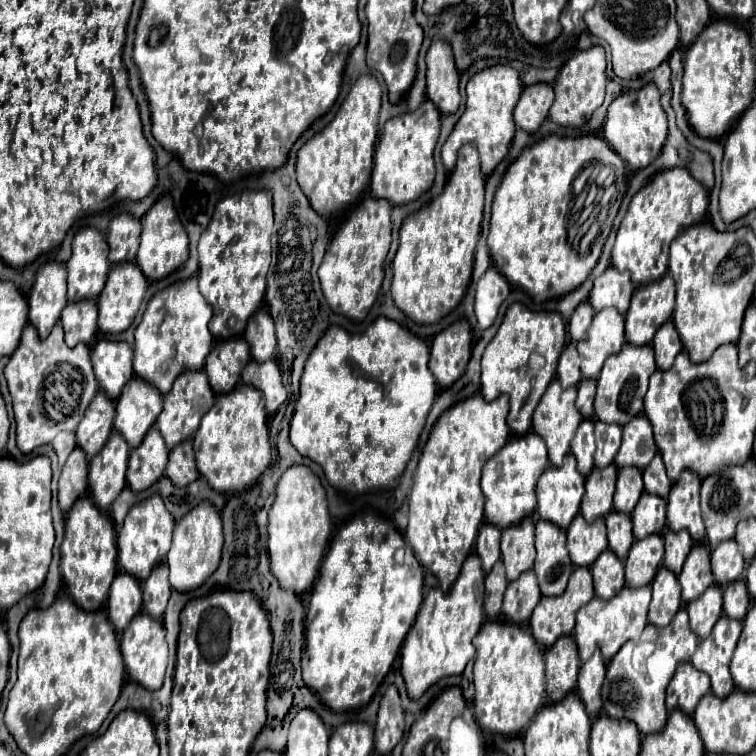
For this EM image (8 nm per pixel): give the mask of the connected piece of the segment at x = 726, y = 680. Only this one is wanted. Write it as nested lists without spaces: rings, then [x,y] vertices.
[[[721,615],[711,635],[703,639],[691,659],[693,667],[711,677],[711,691],[717,697],[727,697],[733,691],[733,679],[729,673],[729,661],[741,635],[741,621]]]

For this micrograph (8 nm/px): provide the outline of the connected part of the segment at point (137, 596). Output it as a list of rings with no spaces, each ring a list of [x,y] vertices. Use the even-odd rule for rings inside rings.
[[[117,573],[107,599],[109,619],[117,631],[123,631],[129,625],[129,621],[141,611],[141,601],[143,599],[139,581],[133,575]]]

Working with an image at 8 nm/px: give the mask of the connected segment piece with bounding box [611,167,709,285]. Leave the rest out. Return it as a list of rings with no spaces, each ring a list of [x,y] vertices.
[[[673,167],[671,171],[659,171],[659,175],[655,175],[631,199],[627,213],[617,229],[611,265],[619,271],[627,271],[631,281],[637,285],[661,279],[667,273],[669,243],[675,239],[681,227],[701,223],[707,205],[707,189],[697,179],[693,179],[687,169]]]

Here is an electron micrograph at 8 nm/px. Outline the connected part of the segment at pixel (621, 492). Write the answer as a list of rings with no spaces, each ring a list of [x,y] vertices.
[[[621,467],[617,473],[617,489],[613,497],[613,509],[631,513],[643,493],[641,471],[635,467]]]

